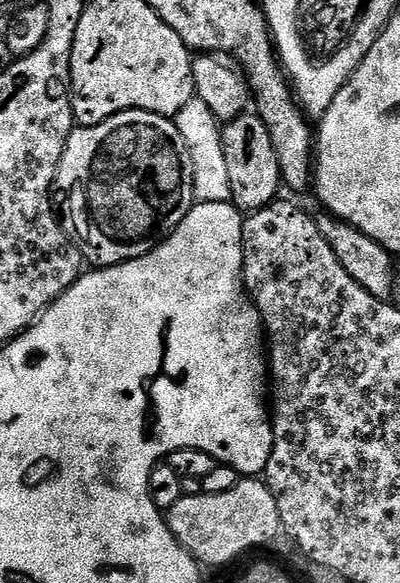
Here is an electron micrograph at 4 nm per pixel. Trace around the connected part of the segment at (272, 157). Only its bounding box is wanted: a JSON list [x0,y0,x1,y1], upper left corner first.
[221,112,283,211]

